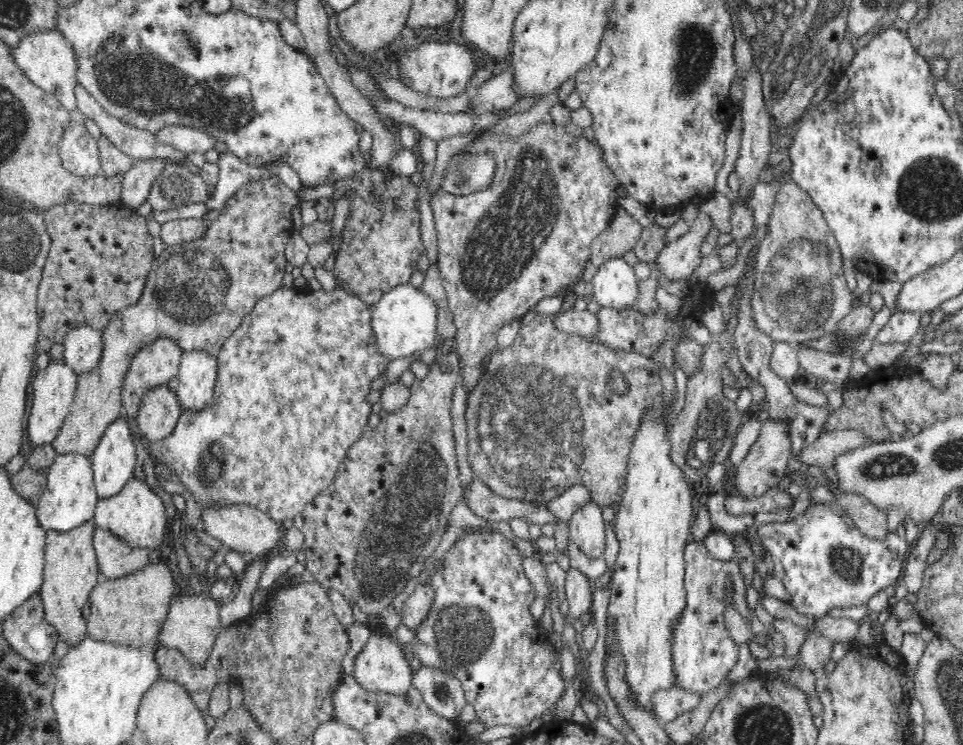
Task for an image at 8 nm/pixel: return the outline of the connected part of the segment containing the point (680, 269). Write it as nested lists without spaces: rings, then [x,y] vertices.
[[[698,206],[698,214],[692,224],[689,225],[689,230],[686,234],[682,235],[675,241],[672,241],[658,253],[658,256],[655,258],[658,268],[662,270],[662,278],[666,280],[684,280],[687,279],[698,266],[700,266],[700,256],[699,247],[702,244],[702,241],[708,234],[709,230],[712,228],[713,224],[711,218],[704,212],[700,210]]]

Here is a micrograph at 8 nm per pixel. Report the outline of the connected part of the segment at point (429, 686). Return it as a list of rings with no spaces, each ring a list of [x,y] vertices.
[[[421,665],[413,674],[412,686],[420,692],[432,712],[453,722],[466,706],[460,680],[438,668]]]

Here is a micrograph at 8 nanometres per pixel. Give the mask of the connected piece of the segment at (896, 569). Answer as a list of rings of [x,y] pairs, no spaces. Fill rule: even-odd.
[[[817,503],[815,506],[809,506],[794,521],[758,526],[758,537],[762,539],[761,543],[772,555],[774,575],[786,587],[786,591],[791,596],[792,607],[808,617],[820,618],[826,612],[864,606],[876,592],[887,589],[898,581],[908,554],[908,544],[902,531],[901,529],[890,532],[881,540],[869,538],[853,524],[839,503]]]

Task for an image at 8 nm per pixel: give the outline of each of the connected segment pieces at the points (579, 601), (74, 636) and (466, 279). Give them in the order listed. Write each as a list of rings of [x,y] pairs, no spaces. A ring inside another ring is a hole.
[[[570,567],[565,578],[566,600],[569,604],[569,616],[579,618],[585,612],[591,612],[593,581],[582,571]]]
[[[94,519],[83,522],[82,526],[66,532],[47,532],[45,554],[43,556],[43,583],[39,595],[44,606],[44,618],[56,627],[58,638],[67,642],[73,649],[87,636],[87,621],[81,609],[87,603],[91,588],[97,582],[98,561],[92,545],[97,523]]]
[[[538,124],[530,130],[530,142],[522,142],[522,138],[514,138],[508,134],[486,134],[480,136],[474,144],[466,146],[466,152],[470,154],[491,154],[494,162],[493,179],[489,182],[490,186],[486,190],[474,191],[474,194],[455,195],[438,190],[432,200],[432,214],[434,222],[436,222],[438,258],[436,267],[440,270],[440,278],[443,289],[447,294],[447,301],[450,311],[453,314],[454,324],[457,328],[456,334],[456,353],[459,358],[459,368],[462,385],[466,387],[468,394],[477,386],[485,372],[484,358],[488,353],[496,348],[496,333],[502,326],[506,326],[510,320],[516,320],[520,316],[524,316],[530,308],[533,308],[542,300],[542,298],[552,298],[552,296],[565,297],[571,294],[576,283],[583,278],[584,268],[589,262],[591,254],[591,244],[594,238],[598,236],[612,220],[614,213],[620,208],[617,193],[615,192],[619,181],[616,175],[610,171],[610,167],[606,165],[606,161],[601,158],[600,154],[596,154],[591,143],[591,138],[583,136],[580,139],[574,137],[571,133],[566,132],[564,128],[558,128],[556,124]]]

